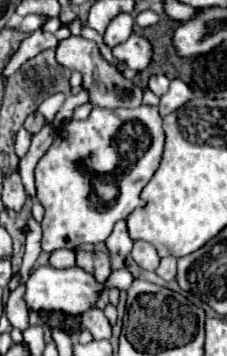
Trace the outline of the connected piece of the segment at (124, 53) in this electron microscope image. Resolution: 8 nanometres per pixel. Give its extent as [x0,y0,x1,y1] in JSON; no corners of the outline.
[112,35,152,71]

